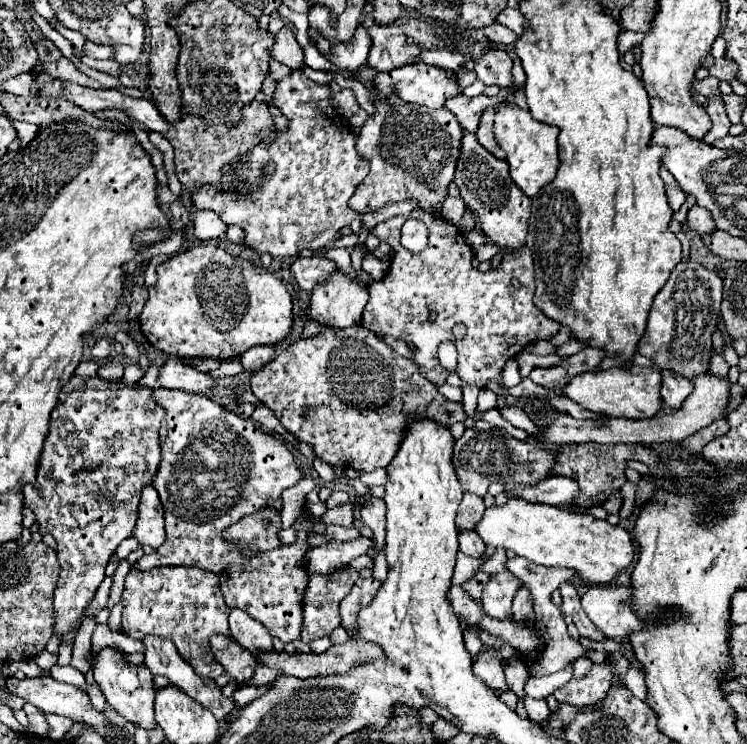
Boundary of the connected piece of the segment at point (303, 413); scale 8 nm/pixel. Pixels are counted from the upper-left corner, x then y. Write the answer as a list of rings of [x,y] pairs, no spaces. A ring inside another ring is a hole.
[[[326,329],[312,339],[298,339],[268,361],[260,371],[252,373],[252,393],[274,411],[278,421],[298,439],[310,443],[316,457],[332,467],[374,471],[386,467],[398,453],[398,445],[414,419],[432,419],[442,427],[450,427],[466,419],[460,401],[448,401],[438,393],[436,385],[426,381],[414,369],[414,363],[392,351],[370,329]]]

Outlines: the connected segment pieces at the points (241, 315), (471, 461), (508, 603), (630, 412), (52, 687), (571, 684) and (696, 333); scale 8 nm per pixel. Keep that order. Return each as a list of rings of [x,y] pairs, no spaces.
[[[196,245],[156,267],[158,281],[148,289],[140,327],[148,343],[172,357],[234,359],[256,345],[280,345],[292,333],[292,297],[272,273],[218,247]]]
[[[476,419],[472,429],[466,429],[464,435],[454,445],[452,455],[454,471],[462,485],[462,491],[474,493],[480,499],[488,493],[488,485],[492,481],[512,485],[536,485],[538,481],[550,477],[550,465],[554,465],[554,451],[542,449],[534,443],[524,443],[506,433],[506,429],[492,427],[486,421]]]
[[[508,571],[492,573],[490,581],[482,591],[482,607],[490,617],[512,619],[512,601],[518,589],[522,587],[520,579]]]
[[[632,365],[632,367],[612,367],[600,373],[584,373],[582,377],[576,377],[574,381],[570,381],[570,385],[564,385],[562,391],[572,401],[580,403],[584,409],[590,409],[606,417],[650,419],[662,407],[660,385],[662,385],[662,375],[658,369]]]
[[[10,677],[6,681],[6,687],[10,693],[30,701],[34,707],[38,707],[42,713],[56,713],[56,715],[64,715],[72,721],[80,721],[80,723],[86,723],[90,727],[106,727],[110,725],[110,721],[104,717],[102,711],[96,711],[92,705],[90,705],[90,697],[86,691],[74,687],[74,685],[68,685],[68,683],[60,683],[60,681],[54,681],[52,677],[34,677],[34,679],[16,679],[16,677]]]
[[[592,663],[588,675],[580,679],[570,679],[564,687],[554,691],[558,703],[574,705],[574,707],[592,707],[600,703],[610,691],[612,669],[608,663]]]
[[[682,261],[674,267],[668,283],[654,297],[640,355],[652,359],[660,369],[680,373],[686,379],[706,373],[712,357],[712,333],[716,331],[716,323],[720,319],[720,303],[722,279],[700,263]]]

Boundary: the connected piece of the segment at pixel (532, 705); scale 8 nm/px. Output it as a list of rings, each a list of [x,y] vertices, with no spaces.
[[[525,698],[524,703],[529,718],[538,724],[550,714],[545,699],[535,700],[532,698]]]

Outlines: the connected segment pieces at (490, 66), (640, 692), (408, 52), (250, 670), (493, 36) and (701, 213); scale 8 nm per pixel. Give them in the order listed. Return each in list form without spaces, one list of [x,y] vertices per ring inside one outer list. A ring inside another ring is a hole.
[[[486,51],[486,55],[474,67],[478,79],[486,85],[498,85],[516,93],[516,85],[512,79],[512,59],[506,51]]]
[[[630,665],[630,669],[626,671],[626,675],[624,675],[624,683],[626,683],[626,687],[634,693],[634,697],[638,697],[638,699],[646,699],[646,685],[644,685],[644,673],[638,669],[638,667],[634,667],[634,665]]]
[[[372,25],[370,27],[372,49],[368,65],[376,71],[390,73],[392,69],[414,63],[414,59],[422,53],[418,45],[408,45],[402,29],[398,25]]]
[[[212,637],[212,649],[224,671],[232,675],[238,683],[244,683],[254,675],[254,669],[258,665],[256,659],[248,651],[242,651],[242,647],[236,645],[234,639]]]
[[[494,23],[490,25],[488,29],[484,29],[486,37],[490,43],[496,43],[496,45],[506,45],[506,47],[512,47],[516,41],[518,41],[518,35],[512,33],[510,29],[506,29],[504,25],[500,23]]]
[[[694,205],[694,207],[688,211],[688,221],[686,221],[686,225],[688,225],[690,231],[698,233],[700,237],[708,237],[710,233],[716,231],[716,225],[714,225],[710,213],[706,213],[706,209],[702,209],[702,207],[698,207],[698,205]]]

